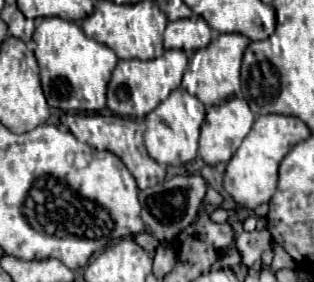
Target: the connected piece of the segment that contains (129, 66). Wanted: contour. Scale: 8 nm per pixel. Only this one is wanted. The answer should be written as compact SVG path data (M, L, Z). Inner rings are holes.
M164 51L162 57L150 61L140 59L118 61L108 85L108 109L116 115L144 119L158 103L162 103L174 89L180 87L186 67L188 59L184 51Z

